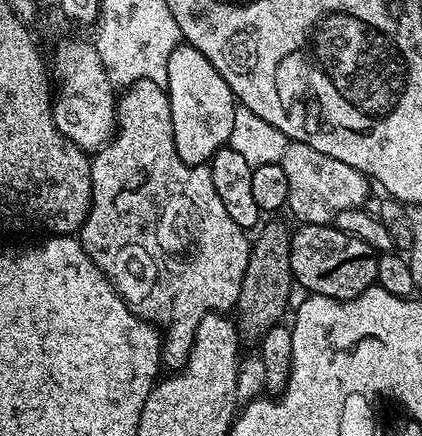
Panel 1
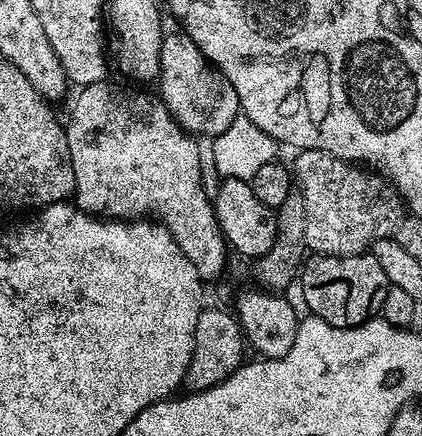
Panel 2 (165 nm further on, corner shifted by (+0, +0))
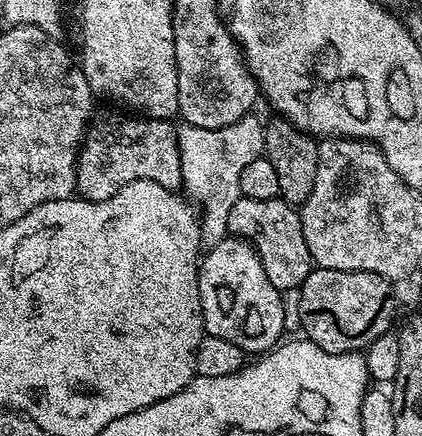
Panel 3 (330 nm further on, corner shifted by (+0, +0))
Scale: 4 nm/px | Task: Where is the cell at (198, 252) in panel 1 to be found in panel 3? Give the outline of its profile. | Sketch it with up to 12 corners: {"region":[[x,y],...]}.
{"region":[[108,112],[89,120],[76,192],[135,180],[181,187],[177,129]]}

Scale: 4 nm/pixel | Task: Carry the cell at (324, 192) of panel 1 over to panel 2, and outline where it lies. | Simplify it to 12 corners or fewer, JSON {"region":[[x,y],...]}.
{"region":[[313,148],[290,167],[317,256],[359,256],[406,215],[379,172]]}

